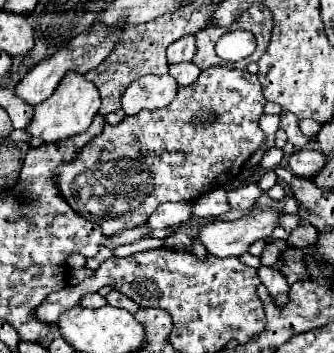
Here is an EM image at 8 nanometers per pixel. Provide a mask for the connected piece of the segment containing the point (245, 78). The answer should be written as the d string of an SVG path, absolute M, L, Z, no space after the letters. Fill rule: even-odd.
M215 65L201 71L197 81L189 87L179 87L177 97L165 109L141 111L135 117L125 117L119 125L105 125L103 133L89 141L75 161L59 165L55 171L55 185L59 185L59 193L63 193L63 199L71 209L75 209L79 217L97 223L103 233L113 235L123 229L139 227L149 219L159 203L193 201L211 189L229 185L241 173L243 163L265 139L257 123L265 103L257 75L251 75L247 69ZM203 117L213 117L213 125L199 125Z

